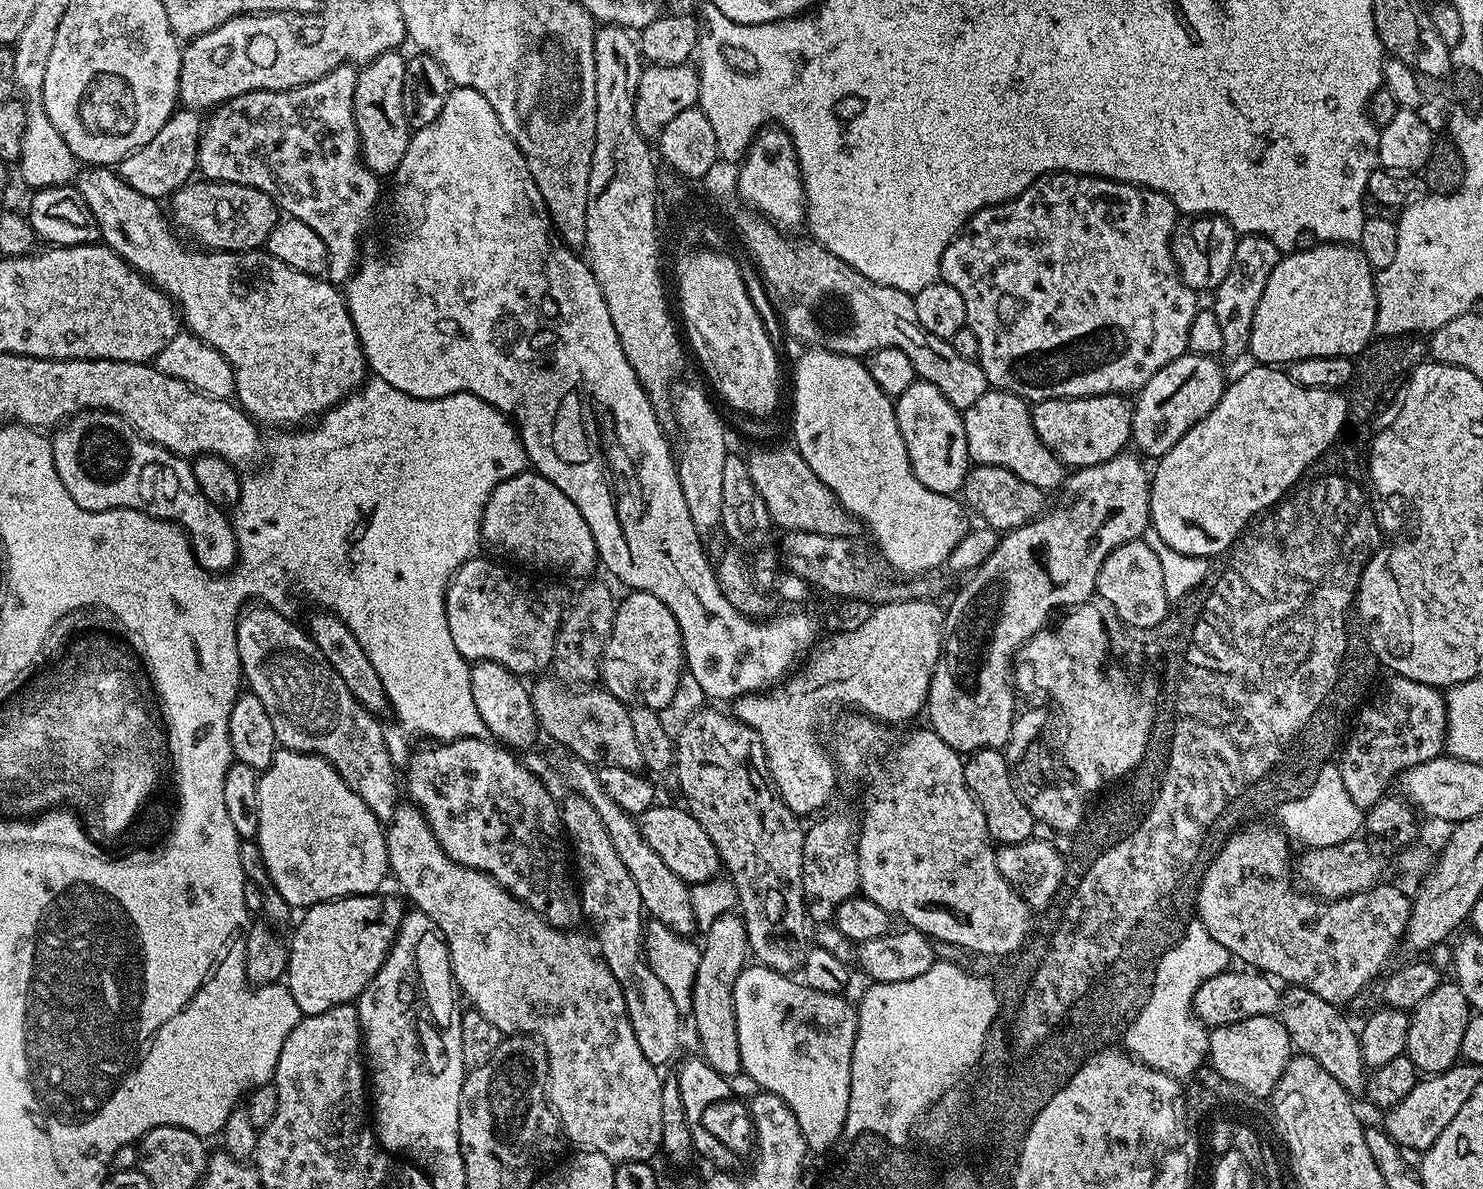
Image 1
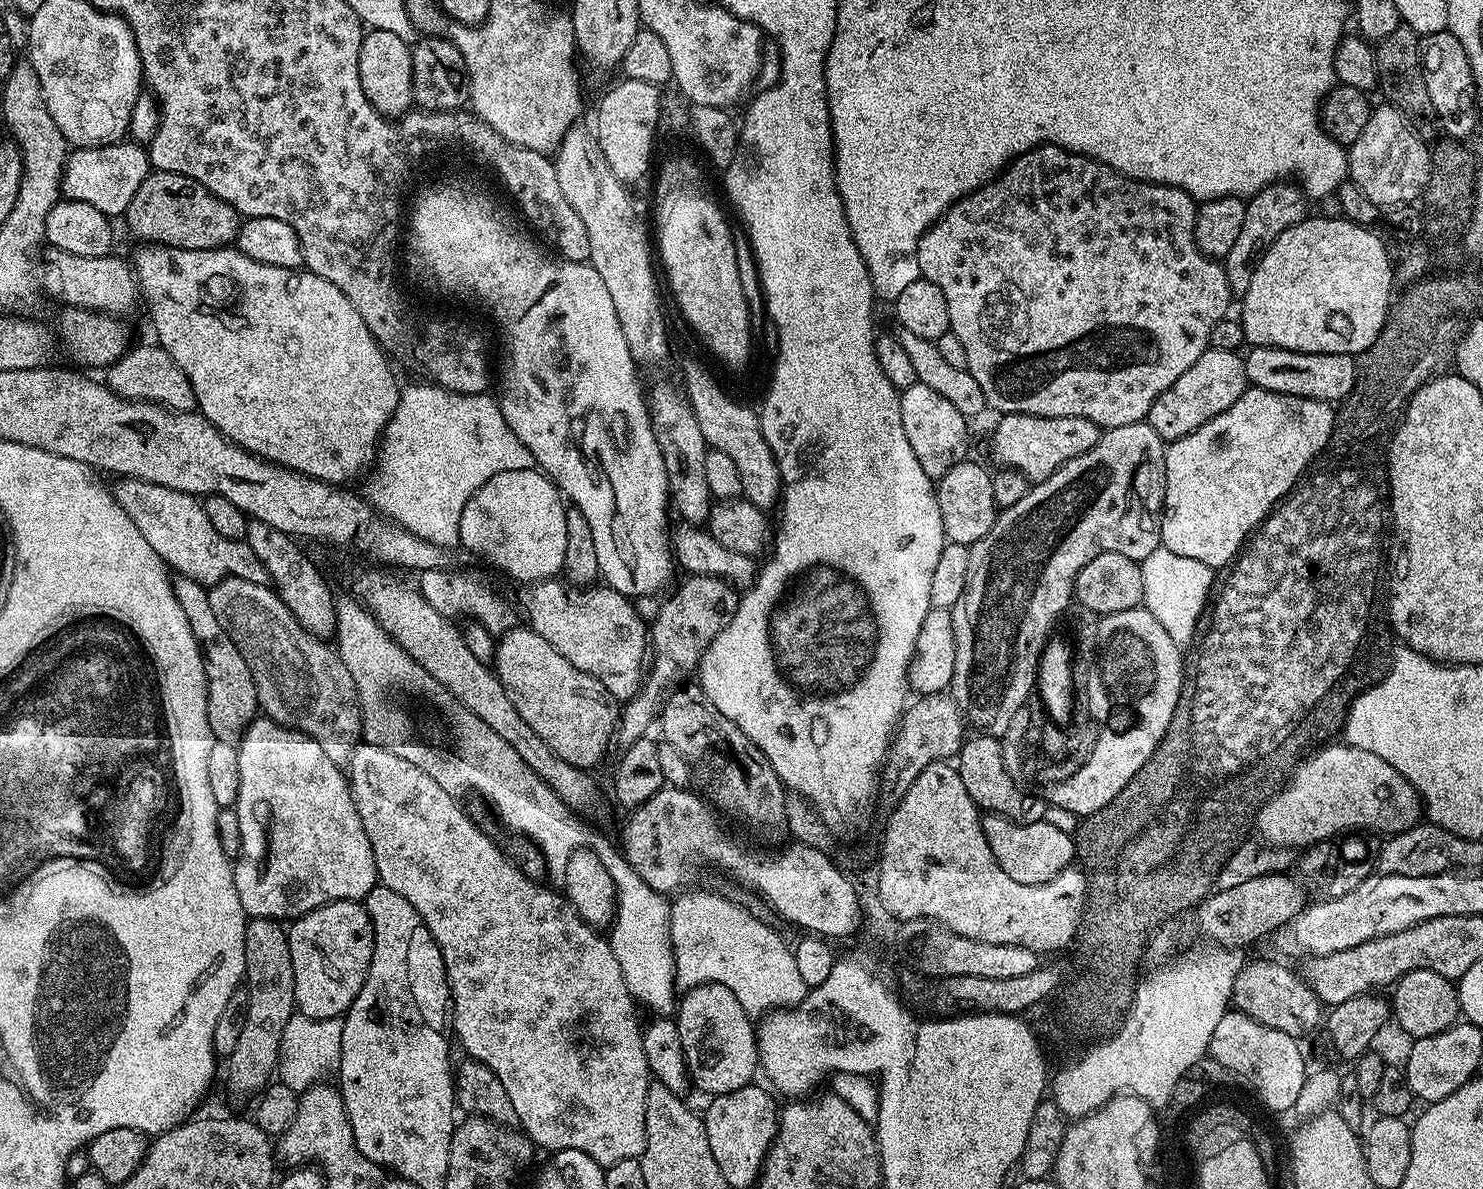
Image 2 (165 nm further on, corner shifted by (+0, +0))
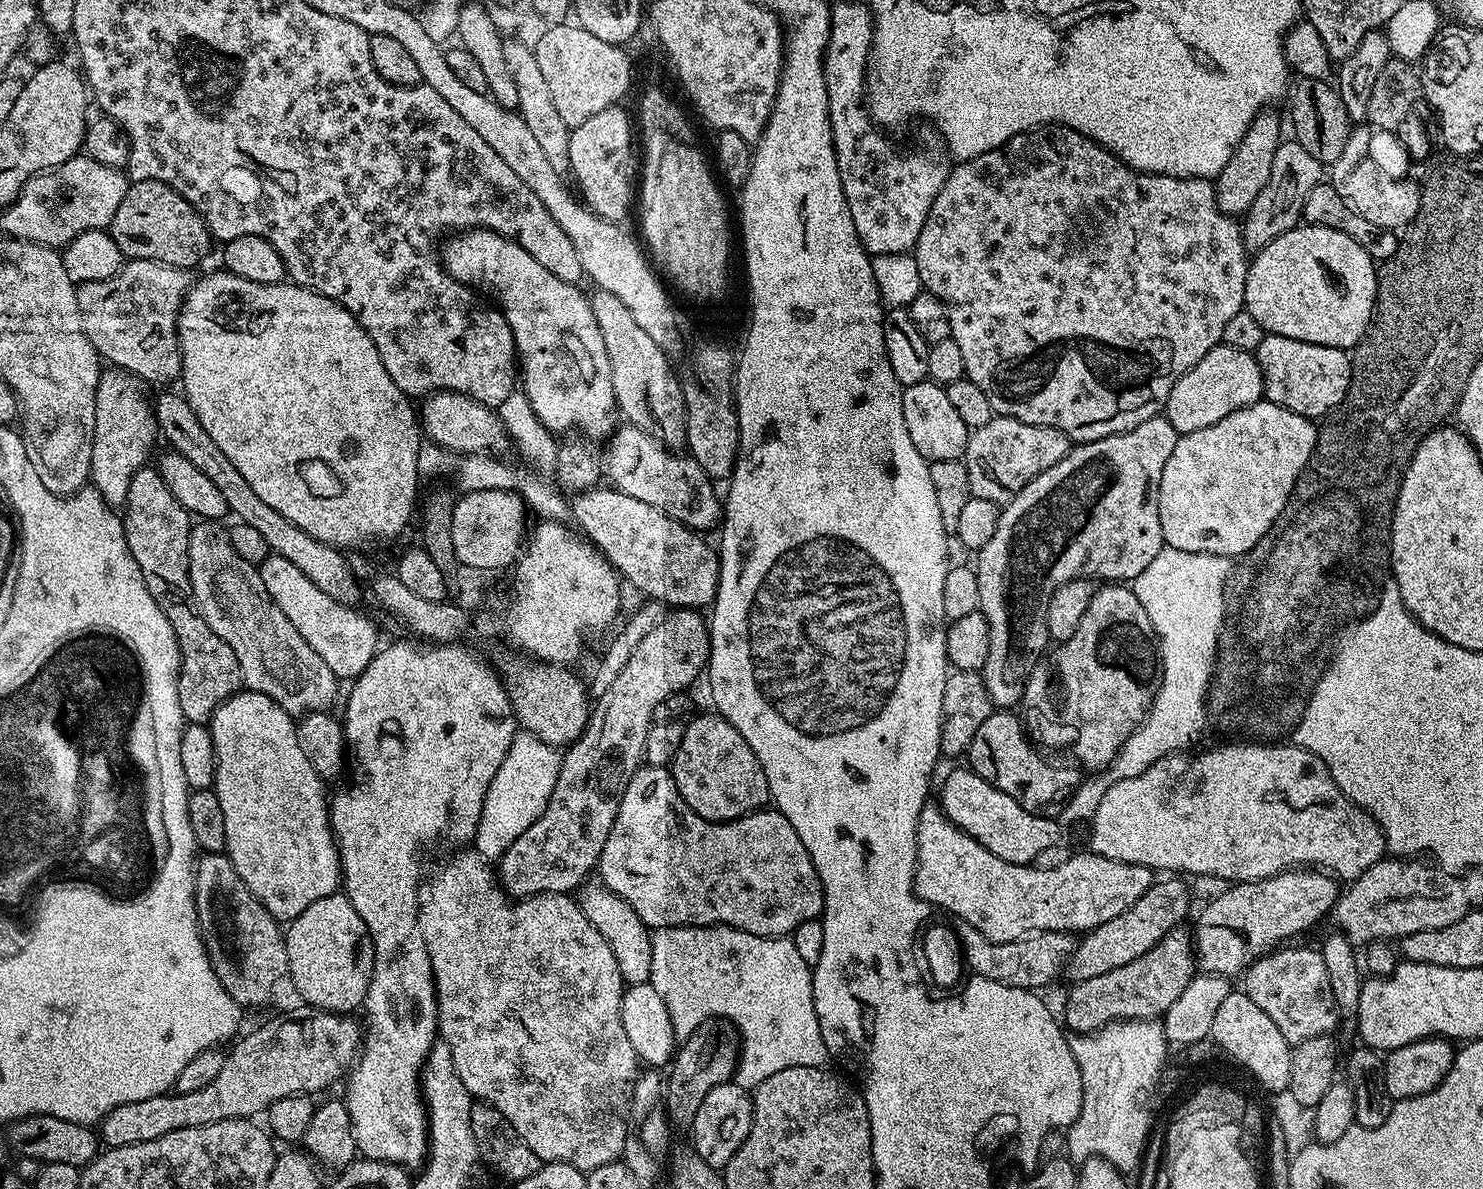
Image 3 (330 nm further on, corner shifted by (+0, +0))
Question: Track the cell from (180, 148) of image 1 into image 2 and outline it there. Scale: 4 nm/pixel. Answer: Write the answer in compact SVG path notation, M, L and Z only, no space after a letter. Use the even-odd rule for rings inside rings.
M135 142L102 144L99 148L77 147L69 151L60 179L63 199L90 202L94 210L102 210L109 218L123 217L130 206L130 198L138 194L138 186L148 177L150 161L145 145Z

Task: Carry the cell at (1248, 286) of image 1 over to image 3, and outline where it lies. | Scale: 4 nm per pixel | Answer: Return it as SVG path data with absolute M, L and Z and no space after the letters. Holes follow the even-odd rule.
M1285 139L1274 154L1274 170L1270 170L1270 182L1262 186L1262 194L1254 198L1254 206L1242 217L1244 248L1249 254L1261 252L1274 238L1286 234L1286 230L1297 227L1304 215L1306 194L1314 190L1314 186L1322 183L1322 163L1304 150L1295 139Z

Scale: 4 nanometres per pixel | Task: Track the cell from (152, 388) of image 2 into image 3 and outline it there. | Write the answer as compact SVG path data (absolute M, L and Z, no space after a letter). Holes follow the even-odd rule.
M104 370L100 373L94 410L90 484L109 506L128 503L130 482L139 468L149 463L148 451L151 450L152 443L158 440L156 413L140 387L141 381L131 372Z

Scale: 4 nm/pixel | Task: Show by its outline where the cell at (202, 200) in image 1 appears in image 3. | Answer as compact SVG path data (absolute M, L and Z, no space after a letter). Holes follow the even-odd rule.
M134 180L129 183L126 198L122 198L118 210L114 210L110 231L114 242L118 242L118 250L122 250L128 260L153 260L175 268L195 269L195 264L202 263L207 258L208 251L214 247L206 222L200 217L198 210L194 210L194 206L190 206L190 202L182 198L182 194L157 180Z

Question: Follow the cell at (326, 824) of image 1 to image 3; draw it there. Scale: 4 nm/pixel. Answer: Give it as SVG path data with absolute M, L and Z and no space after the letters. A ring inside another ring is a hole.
M251 690L237 692L236 695L226 702L222 702L222 706L218 706L218 710L210 721L210 731L212 733L212 741L214 742L214 754L216 755L214 791L219 805L222 806L226 832L226 855L232 861L234 870L242 878L242 882L246 882L250 894L254 894L254 898L258 902L262 902L262 906L266 911L271 916L276 917L277 921L291 922L294 918L298 918L298 914L302 914L302 910L306 910L306 906L314 906L314 902L318 902L318 898L337 895L338 889L342 884L340 851L336 845L336 835L332 833L330 792L329 789L324 789L324 784L326 784L325 777L317 774L310 762L310 758L306 758L306 750L302 750L297 721L286 710L282 710L282 706L278 706L266 694Z

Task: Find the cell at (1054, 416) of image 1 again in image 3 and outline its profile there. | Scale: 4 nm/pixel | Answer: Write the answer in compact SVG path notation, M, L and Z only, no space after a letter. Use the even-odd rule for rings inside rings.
M993 415L992 420L986 422L986 426L971 429L968 445L962 457L966 474L970 474L970 490L973 496L978 498L1007 502L1031 480L1038 478L1042 470L1050 470L1050 466L1058 466L1058 462L1066 458L1066 454L1073 446L1073 441L1069 440L1066 434L1062 434L1062 430L1054 430L1054 426L1034 426L1018 418Z

